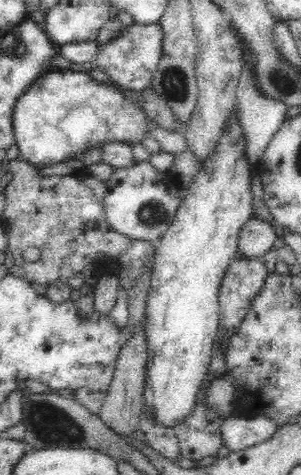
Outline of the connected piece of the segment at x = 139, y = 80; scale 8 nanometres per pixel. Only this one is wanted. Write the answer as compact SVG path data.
M134 22L99 48L94 65L121 87L136 91L147 89L162 57L162 37L164 32L159 22L148 25Z

